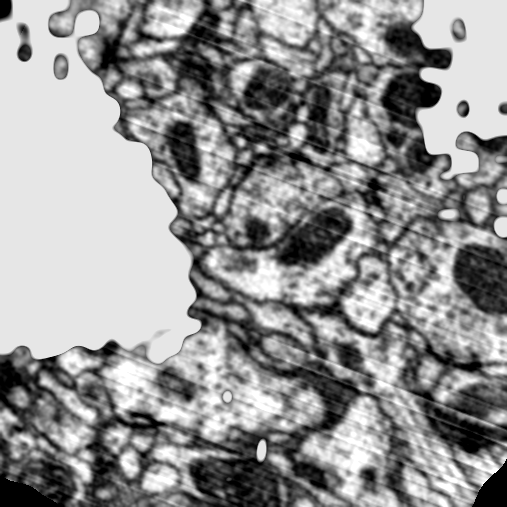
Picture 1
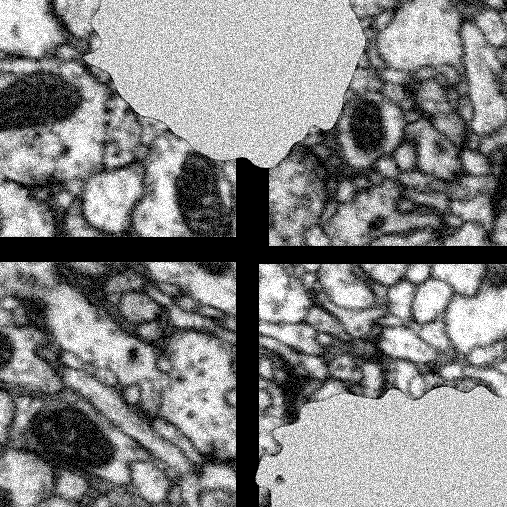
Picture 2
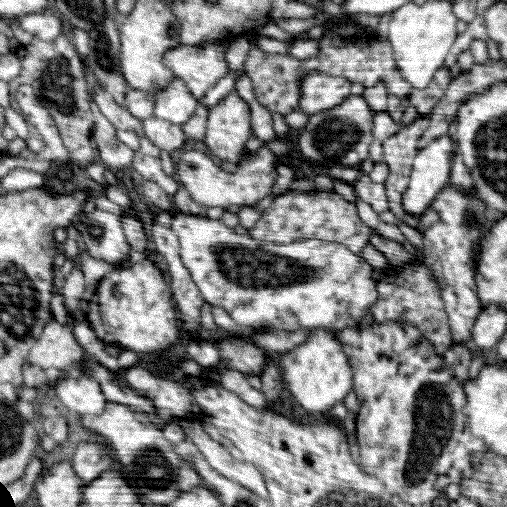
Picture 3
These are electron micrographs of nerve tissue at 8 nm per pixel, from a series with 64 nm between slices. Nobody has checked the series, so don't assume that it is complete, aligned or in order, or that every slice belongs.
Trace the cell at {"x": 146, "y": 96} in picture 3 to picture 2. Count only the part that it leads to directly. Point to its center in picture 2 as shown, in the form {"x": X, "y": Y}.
{"x": 434, "y": 334}

